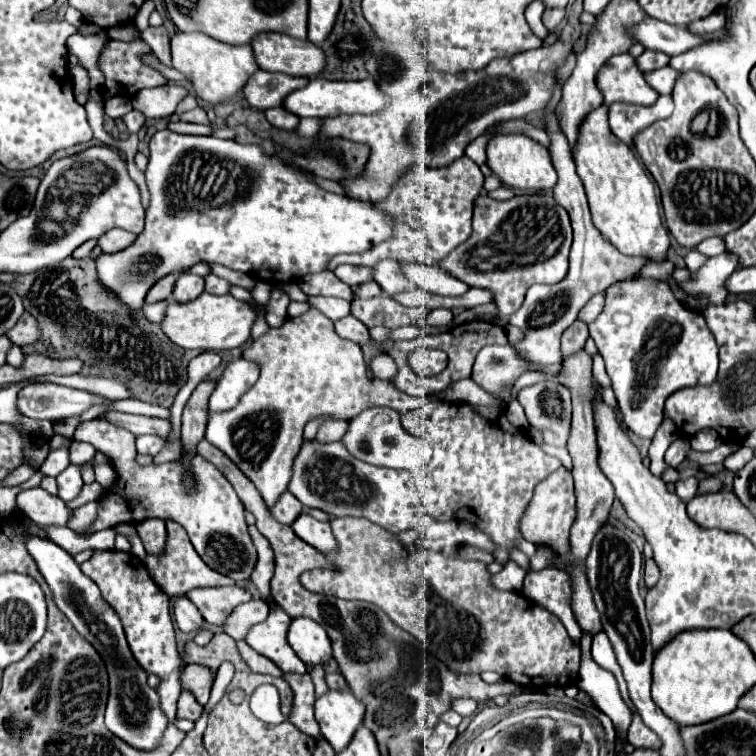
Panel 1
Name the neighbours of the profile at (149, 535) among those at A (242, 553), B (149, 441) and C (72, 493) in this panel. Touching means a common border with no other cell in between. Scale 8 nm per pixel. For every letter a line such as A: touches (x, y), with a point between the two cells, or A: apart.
A: touches (149, 518)
B: apart
C: apart

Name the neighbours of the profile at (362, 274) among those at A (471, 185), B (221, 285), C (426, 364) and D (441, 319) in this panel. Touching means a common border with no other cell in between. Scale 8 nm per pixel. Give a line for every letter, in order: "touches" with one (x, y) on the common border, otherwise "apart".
A: touches (353, 264)
B: apart
C: apart
D: apart

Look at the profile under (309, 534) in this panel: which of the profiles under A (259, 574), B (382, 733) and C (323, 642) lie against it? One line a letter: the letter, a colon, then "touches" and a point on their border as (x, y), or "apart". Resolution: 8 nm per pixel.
A: apart
B: touches (304, 541)
C: apart

